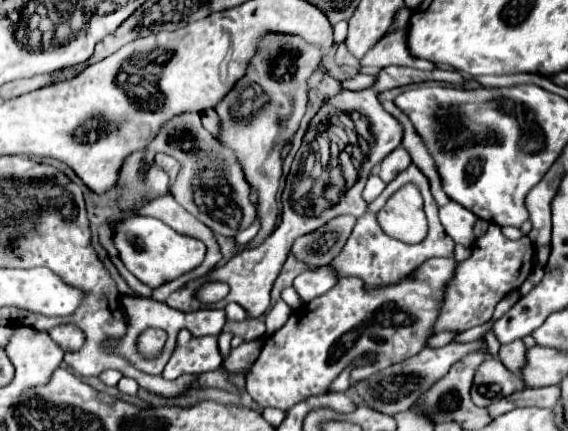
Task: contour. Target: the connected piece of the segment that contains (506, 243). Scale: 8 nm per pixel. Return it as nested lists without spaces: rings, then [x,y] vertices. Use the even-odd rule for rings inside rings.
[[[490,224],[488,232],[478,238],[472,246],[472,256],[458,264],[454,278],[446,286],[446,298],[440,312],[440,318],[436,322],[436,334],[444,330],[468,330],[472,326],[484,324],[492,318],[496,304],[510,294],[512,290],[518,290],[522,282],[530,276],[534,264],[534,246],[528,236],[520,240],[508,240],[502,230],[496,224]]]

